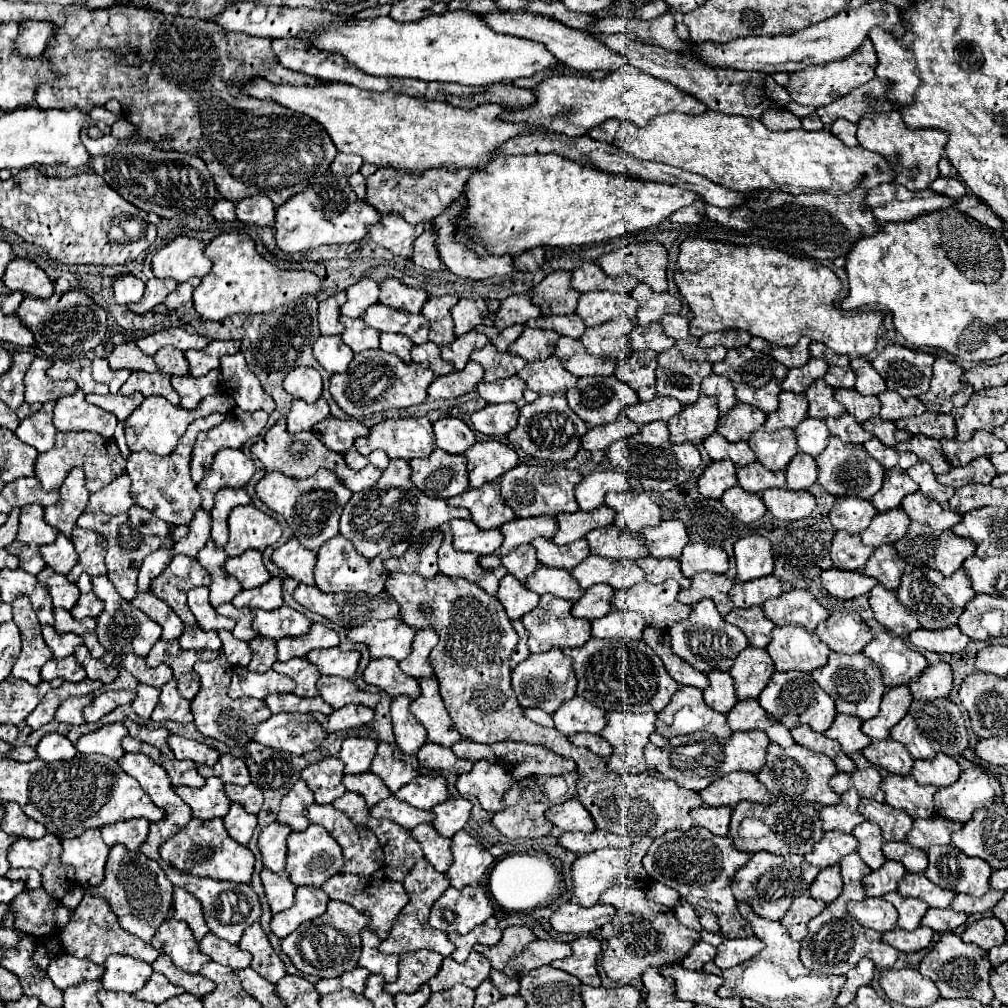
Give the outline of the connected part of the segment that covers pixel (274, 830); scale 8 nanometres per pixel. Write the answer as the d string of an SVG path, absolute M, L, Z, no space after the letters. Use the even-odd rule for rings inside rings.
M277 821L267 825L257 841L257 847L263 857L263 865L269 871L283 871L285 869L285 855L287 855L287 845L285 839L289 837L291 829L287 825L279 825Z

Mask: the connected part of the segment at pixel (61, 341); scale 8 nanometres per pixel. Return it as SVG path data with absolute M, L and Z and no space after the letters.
M67 291L63 295L53 293L49 299L25 297L17 309L17 317L29 331L33 331L39 349L51 361L85 357L87 351L103 343L107 331L105 309L81 291Z

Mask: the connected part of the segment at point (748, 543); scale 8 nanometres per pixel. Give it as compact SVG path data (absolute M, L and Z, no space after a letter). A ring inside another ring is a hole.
M749 535L735 543L735 561L737 561L737 581L751 581L773 571L771 543L761 535Z

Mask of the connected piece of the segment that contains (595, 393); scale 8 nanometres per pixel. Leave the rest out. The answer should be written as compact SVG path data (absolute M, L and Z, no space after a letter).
M615 375L583 377L573 389L567 391L569 407L589 427L611 423L621 407L635 405L637 401L637 393L627 383L621 383Z

